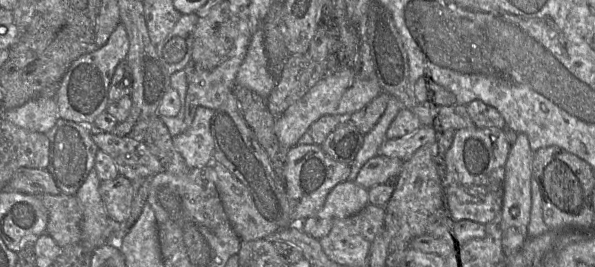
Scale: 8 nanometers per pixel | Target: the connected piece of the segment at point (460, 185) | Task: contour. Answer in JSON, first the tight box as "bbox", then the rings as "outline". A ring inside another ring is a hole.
{"bbox":[443,126,511,222],"outline":[[[471,126],[455,132],[443,180],[445,208],[455,218],[491,222],[502,208],[505,166],[511,149],[505,129]]]}

